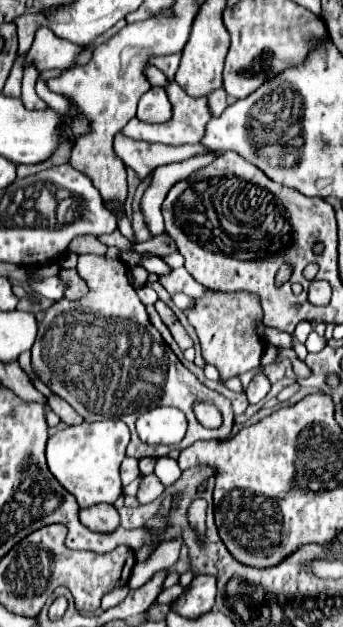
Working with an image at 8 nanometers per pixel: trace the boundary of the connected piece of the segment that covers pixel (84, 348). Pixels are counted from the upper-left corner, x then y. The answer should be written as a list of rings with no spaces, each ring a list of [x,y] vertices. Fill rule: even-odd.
[[[83,254],[79,256],[79,264],[77,264],[77,272],[79,278],[85,280],[89,292],[77,300],[71,302],[67,298],[57,300],[49,310],[39,312],[37,314],[37,322],[39,322],[39,330],[37,330],[37,340],[35,346],[31,348],[31,366],[33,372],[39,376],[39,380],[43,384],[49,386],[49,390],[57,396],[61,396],[63,400],[67,400],[73,410],[83,416],[87,422],[95,422],[95,420],[107,420],[107,418],[115,418],[115,420],[123,420],[129,430],[131,430],[131,440],[127,446],[127,456],[131,458],[145,458],[145,456],[153,456],[149,450],[159,450],[159,446],[147,446],[139,440],[137,432],[135,432],[135,420],[139,418],[141,412],[133,410],[129,414],[125,414],[125,406],[129,400],[129,406],[145,406],[145,408],[153,408],[157,404],[165,404],[165,406],[175,406],[179,410],[183,410],[187,414],[189,420],[189,428],[185,438],[179,442],[177,448],[187,448],[197,440],[225,440],[231,434],[233,428],[233,408],[231,402],[219,394],[209,390],[205,384],[201,384],[197,380],[197,376],[193,372],[189,372],[179,358],[173,354],[173,350],[167,346],[167,342],[161,338],[159,330],[149,322],[147,312],[143,302],[139,300],[135,288],[129,282],[129,268],[125,262],[121,260],[111,260],[107,256],[95,256],[95,254]],[[193,402],[207,402],[207,404],[215,404],[221,414],[223,414],[223,424],[215,430],[209,430],[205,426],[201,426],[193,414]]]

